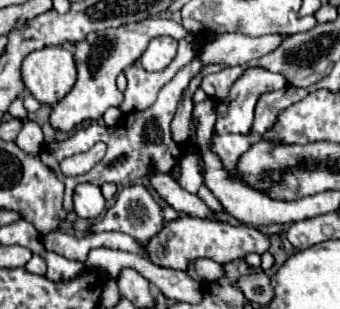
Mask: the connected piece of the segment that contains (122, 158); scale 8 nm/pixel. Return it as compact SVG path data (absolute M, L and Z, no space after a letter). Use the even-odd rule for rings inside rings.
M194 57L188 65L184 65L172 81L168 81L160 93L158 93L158 99L156 103L150 107L150 109L144 109L144 111L138 111L138 113L126 113L118 125L114 127L106 127L106 125L98 125L98 123L92 123L88 127L80 127L74 135L70 135L66 141L54 141L50 145L46 145L40 153L40 159L56 173L56 177L66 185L66 193L64 193L64 209L66 211L72 211L72 193L74 193L74 187L82 181L88 181L88 183L94 183L94 185L104 185L108 181L116 183L116 185L132 185L140 179L144 179L148 175L148 165L154 163L158 171L164 171L168 173L178 161L180 157L184 155L186 151L186 145L184 143L176 143L172 139L172 133L170 133L170 125L172 125L172 117L174 113L178 111L178 105L182 103L182 97L186 93L186 85L190 85L192 77L196 77L206 65ZM98 141L104 141L108 145L106 149L106 157L88 173L84 175L78 175L78 177L66 177L62 171L60 171L60 163L62 159L74 155L74 153L82 153L86 149L90 149L94 143Z

